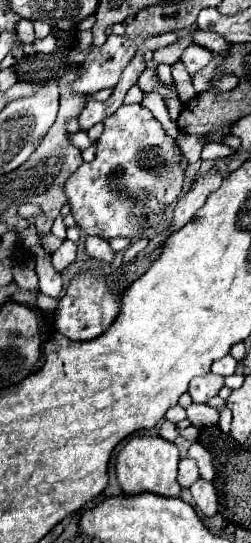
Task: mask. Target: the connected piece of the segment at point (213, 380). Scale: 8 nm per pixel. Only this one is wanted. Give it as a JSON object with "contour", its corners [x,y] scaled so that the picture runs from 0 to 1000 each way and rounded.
{"contour":[[[821,689],[797,696],[773,696],[757,703],[749,726],[765,729],[765,740],[821,740],[829,733],[861,729],[869,718],[892,711],[892,696],[861,689]]]}

